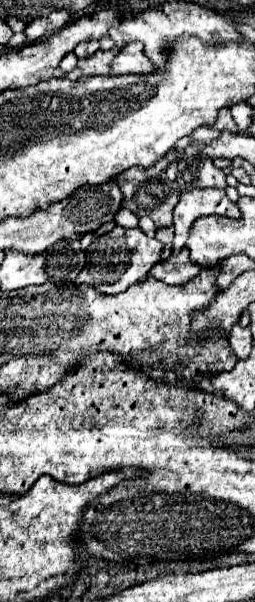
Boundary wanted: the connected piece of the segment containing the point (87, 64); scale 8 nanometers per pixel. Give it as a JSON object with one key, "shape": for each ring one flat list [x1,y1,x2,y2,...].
{"shape":[[116,45,114,49,110,51,96,51,90,59,80,59,76,69,66,73,72,81,76,81,78,77,84,77,84,75,110,75,110,61,116,57,116,53,122,49,124,45]]}

